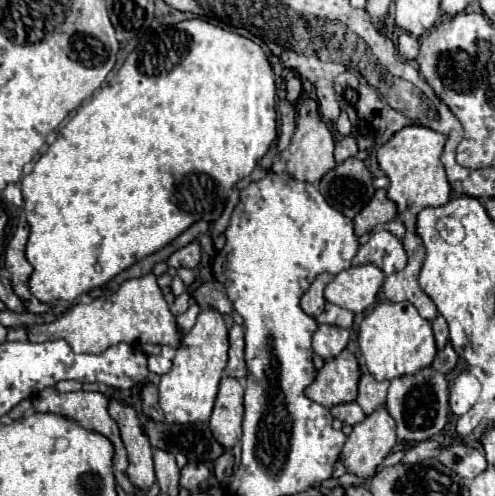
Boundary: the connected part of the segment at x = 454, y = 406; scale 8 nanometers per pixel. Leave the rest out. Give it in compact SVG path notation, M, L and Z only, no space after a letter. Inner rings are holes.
M469 370L459 372L453 378L451 386L449 386L451 412L457 414L457 416L463 416L477 400L479 400L479 382L477 382L477 378Z

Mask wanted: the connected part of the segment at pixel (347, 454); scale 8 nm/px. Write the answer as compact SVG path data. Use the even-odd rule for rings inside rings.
M383 404L363 422L353 426L353 432L343 446L341 460L349 472L361 478L371 478L375 474L375 468L395 446L395 442L395 420Z

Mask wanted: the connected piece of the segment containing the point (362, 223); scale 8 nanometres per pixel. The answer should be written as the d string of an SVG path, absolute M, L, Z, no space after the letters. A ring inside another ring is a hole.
M377 190L371 202L353 218L355 224L355 234L363 236L371 230L377 230L385 226L389 220L393 220L397 214L397 206L387 198L387 190Z

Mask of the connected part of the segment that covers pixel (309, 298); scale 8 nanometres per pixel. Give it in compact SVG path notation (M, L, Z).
M319 274L315 278L315 282L309 286L309 290L301 296L301 308L305 314L317 318L317 314L321 314L323 306L325 306L325 298L323 298L323 290L325 286L333 280L331 274Z

